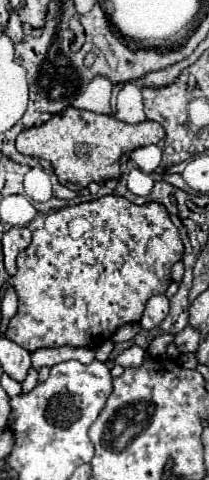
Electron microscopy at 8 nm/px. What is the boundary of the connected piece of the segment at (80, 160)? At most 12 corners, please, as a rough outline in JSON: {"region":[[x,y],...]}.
{"region":[[67,108],[17,136],[63,186],[119,180],[161,124]]}

